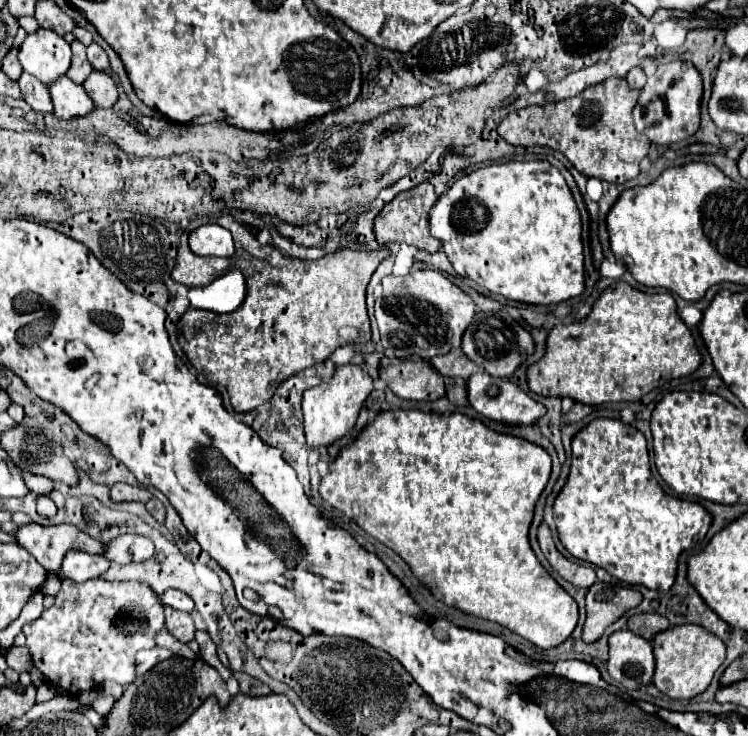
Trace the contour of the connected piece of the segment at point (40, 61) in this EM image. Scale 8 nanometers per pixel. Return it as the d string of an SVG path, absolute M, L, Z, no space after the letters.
M47 28L27 34L17 56L23 70L39 78L43 84L51 84L55 78L63 76L71 64L69 44Z

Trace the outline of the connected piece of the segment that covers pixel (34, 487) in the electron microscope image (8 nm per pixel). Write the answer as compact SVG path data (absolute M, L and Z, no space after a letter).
M23 472L23 480L25 480L27 488L29 488L31 492L35 492L35 494L49 494L51 488L55 488L55 482L51 482L49 478L31 474L31 472Z

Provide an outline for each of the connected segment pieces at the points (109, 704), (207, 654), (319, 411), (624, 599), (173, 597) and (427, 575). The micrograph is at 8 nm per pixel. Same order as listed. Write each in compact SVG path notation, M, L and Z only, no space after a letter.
M101 694L101 696L91 704L91 708L93 708L95 712L99 712L101 716L107 716L109 710L115 706L115 702L117 702L117 698L107 696L107 694Z
M197 630L197 632L195 632L195 640L199 642L199 656L201 656L207 664L211 664L211 666L221 674L221 678L223 678L223 680L229 680L231 670L229 670L229 668L225 668L225 666L221 664L219 656L217 656L215 642L211 640L211 636L209 636L205 630Z
M357 364L337 366L331 380L305 390L303 392L303 418L305 418L307 444L311 448L329 446L331 442L345 436L355 426L359 410L363 408L363 402L371 390L373 390L371 376Z
M595 582L587 592L587 620L583 626L583 642L595 642L607 626L641 602L641 592L623 586Z
M173 588L163 594L163 604L173 610L183 610L183 612L193 612L193 608L195 608L189 594L185 594L181 590L173 590Z
M397 409L379 412L377 418L369 426L365 426L361 430L361 434L349 446L341 448L339 456L329 466L329 474L323 476L323 480L321 480L319 494L327 504L335 504L335 508L339 508L339 504L341 504L341 510L345 514L349 514L357 522L357 526L361 526L369 536L373 536L375 540L379 540L381 544L391 548L395 554L399 554L407 562L411 572L417 576L417 580L421 584L425 584L439 602L443 602L445 606L453 606L465 614L473 614L477 618L497 622L497 624L509 628L511 632L523 636L525 640L533 642L535 646L547 650L547 648L555 648L561 642L565 642L571 636L571 632L575 630L577 618L579 618L577 602L539 564L539 560L535 558L535 554L529 546L529 538L527 538L529 526L533 520L535 502L537 502L539 494L543 492L543 488L549 480L549 474L551 474L549 454L541 446L537 446L525 438L517 438L511 434L499 434L499 432L487 428L481 420L469 418L460 412L443 416L443 414L435 414L435 412L425 414L419 409Z

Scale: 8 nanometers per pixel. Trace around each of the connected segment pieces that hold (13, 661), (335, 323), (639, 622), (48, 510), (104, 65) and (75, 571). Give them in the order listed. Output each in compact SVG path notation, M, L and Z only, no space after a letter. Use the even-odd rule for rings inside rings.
M13 646L13 648L9 648L7 650L7 662L9 662L9 666L13 668L13 670L17 670L17 672L23 672L23 670L29 670L31 668L31 656L29 656L29 650L23 646L23 648L17 648L17 646Z
M229 214L209 218L209 222L231 230L237 248L235 256L195 256L187 246L185 232L177 246L177 264L171 274L173 280L185 286L205 286L223 276L223 264L229 264L249 278L249 290L243 304L229 314L187 310L177 324L179 346L209 382L227 388L235 412L251 412L265 404L285 378L315 362L323 362L335 348L349 342L365 344L371 340L365 290L379 262L389 256L387 248L371 252L341 248L323 256L323 260L297 260L283 256L271 244L261 246L257 238ZM349 330L351 336L345 336L343 332Z
M635 614L629 618L629 630L651 642L653 634L669 628L669 620L661 614Z
M37 496L37 512L41 516L55 516L57 508L49 496Z
M91 44L91 46L87 46L87 60L91 62L91 66L95 68L95 70L109 70L109 60L107 60L107 54L101 50L101 46L99 44Z
M71 550L71 554L67 554L67 558L63 560L61 574L75 582L85 582L95 576L101 576L109 566L111 564L101 554L87 554L87 552Z

